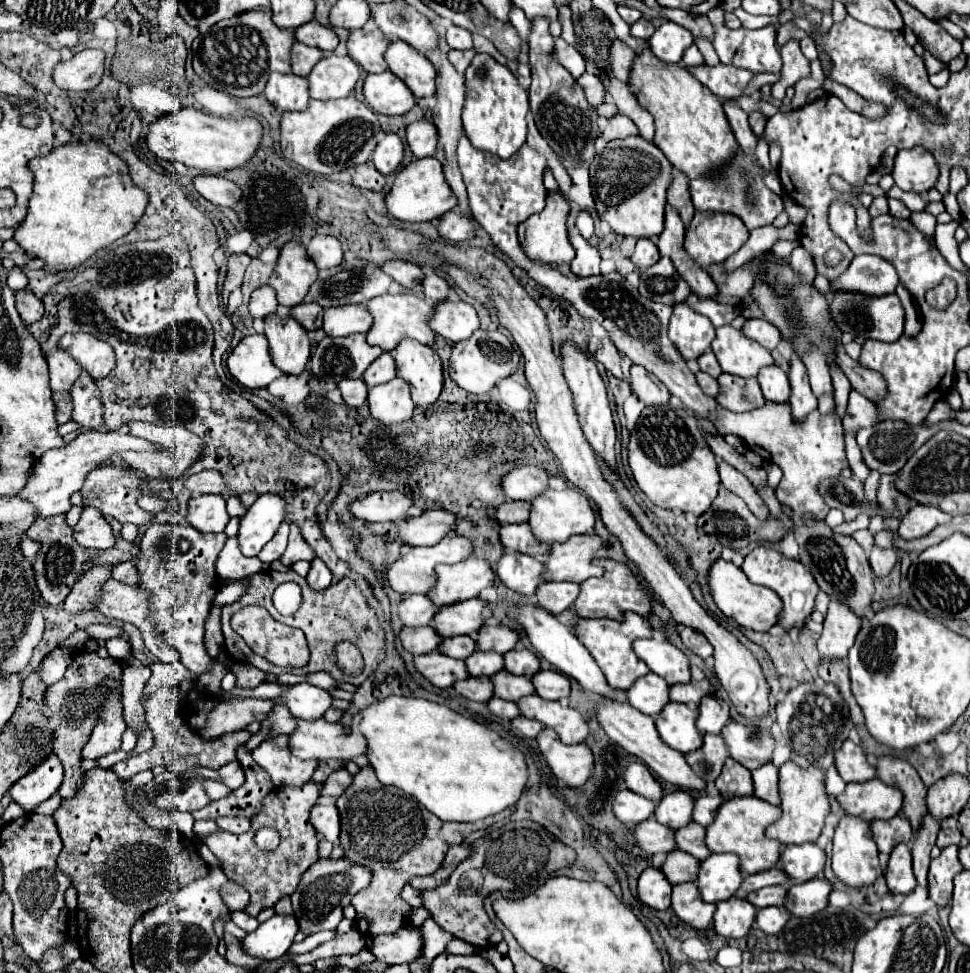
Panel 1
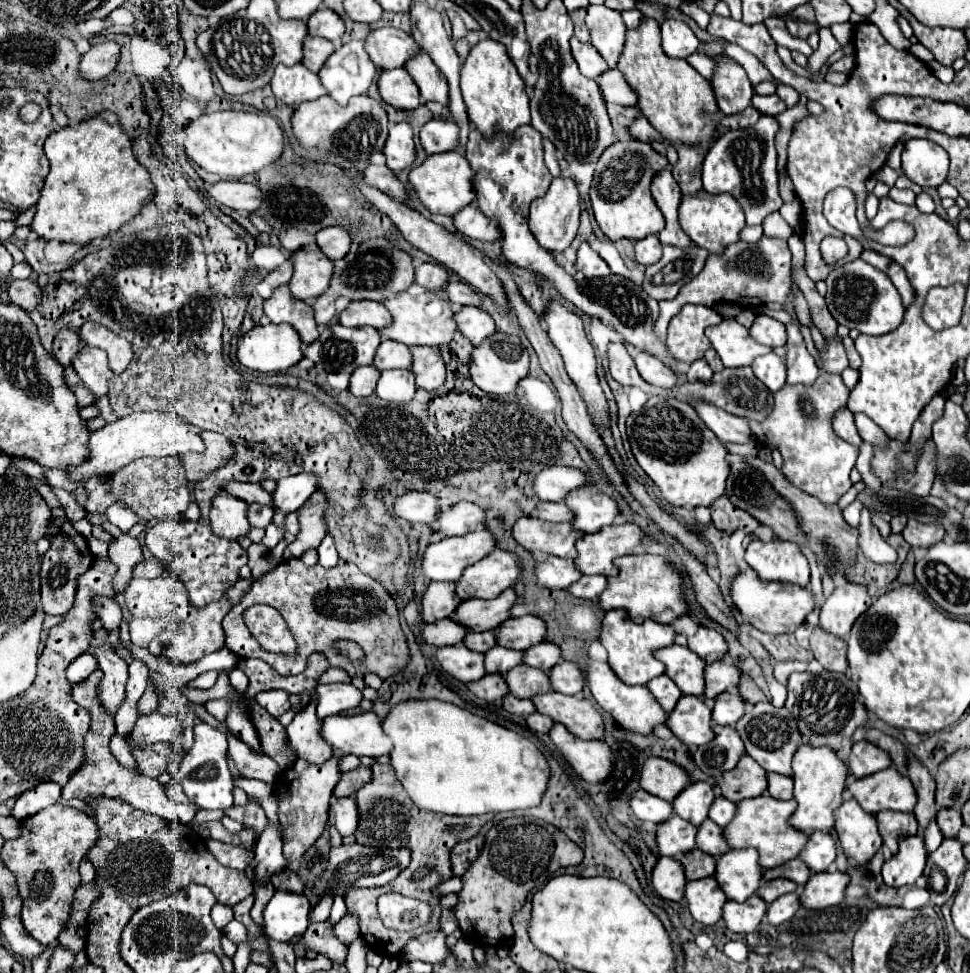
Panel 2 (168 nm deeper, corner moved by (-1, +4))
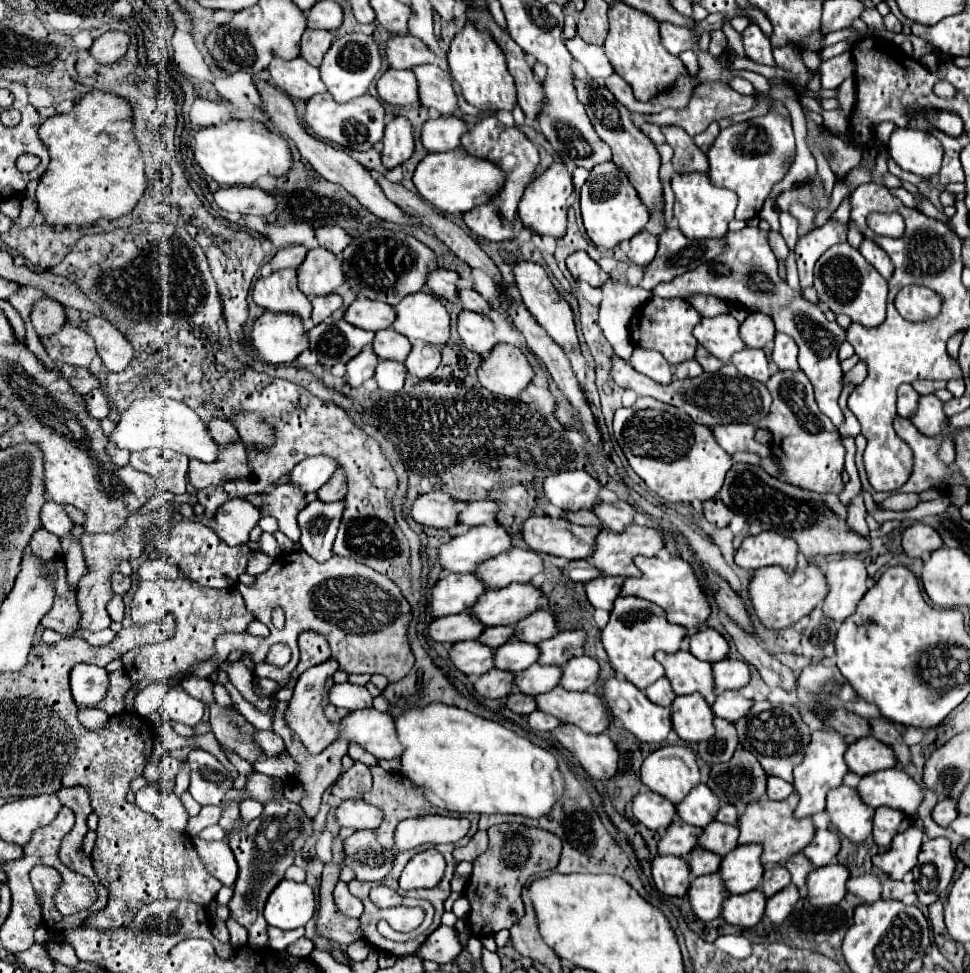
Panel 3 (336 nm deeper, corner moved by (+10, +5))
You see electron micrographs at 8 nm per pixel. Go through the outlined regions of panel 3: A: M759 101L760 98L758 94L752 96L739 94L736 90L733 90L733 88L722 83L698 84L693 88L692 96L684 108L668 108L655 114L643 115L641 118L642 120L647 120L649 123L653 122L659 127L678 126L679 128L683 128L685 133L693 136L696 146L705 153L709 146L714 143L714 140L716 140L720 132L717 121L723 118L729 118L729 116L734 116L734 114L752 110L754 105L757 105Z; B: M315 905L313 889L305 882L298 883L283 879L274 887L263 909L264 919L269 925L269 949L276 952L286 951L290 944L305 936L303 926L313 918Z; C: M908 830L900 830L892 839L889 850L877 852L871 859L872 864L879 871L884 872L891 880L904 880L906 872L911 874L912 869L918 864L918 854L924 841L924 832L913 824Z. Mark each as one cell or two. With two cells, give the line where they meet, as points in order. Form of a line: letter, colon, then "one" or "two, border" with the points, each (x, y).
A: two, border (716, 122), (712, 121), (693, 137)
B: two, border (269, 927), (275, 926), (284, 930), (293, 929), (298, 926), (302, 927)
C: one

